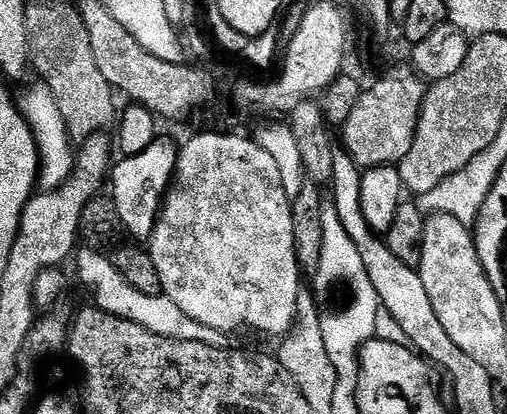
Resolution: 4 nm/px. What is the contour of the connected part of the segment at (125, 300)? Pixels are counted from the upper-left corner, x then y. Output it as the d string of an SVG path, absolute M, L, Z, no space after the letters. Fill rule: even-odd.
M87 245L81 246L74 255L74 264L82 284L86 285L93 293L95 306L112 316L122 317L123 320L134 321L143 328L150 329L159 336L170 337L176 340L198 341L210 344L211 347L228 347L229 336L225 332L210 329L201 322L194 321L192 317L179 309L178 305L166 294L144 294L130 285L126 277L118 273L115 262L101 250L93 249Z

